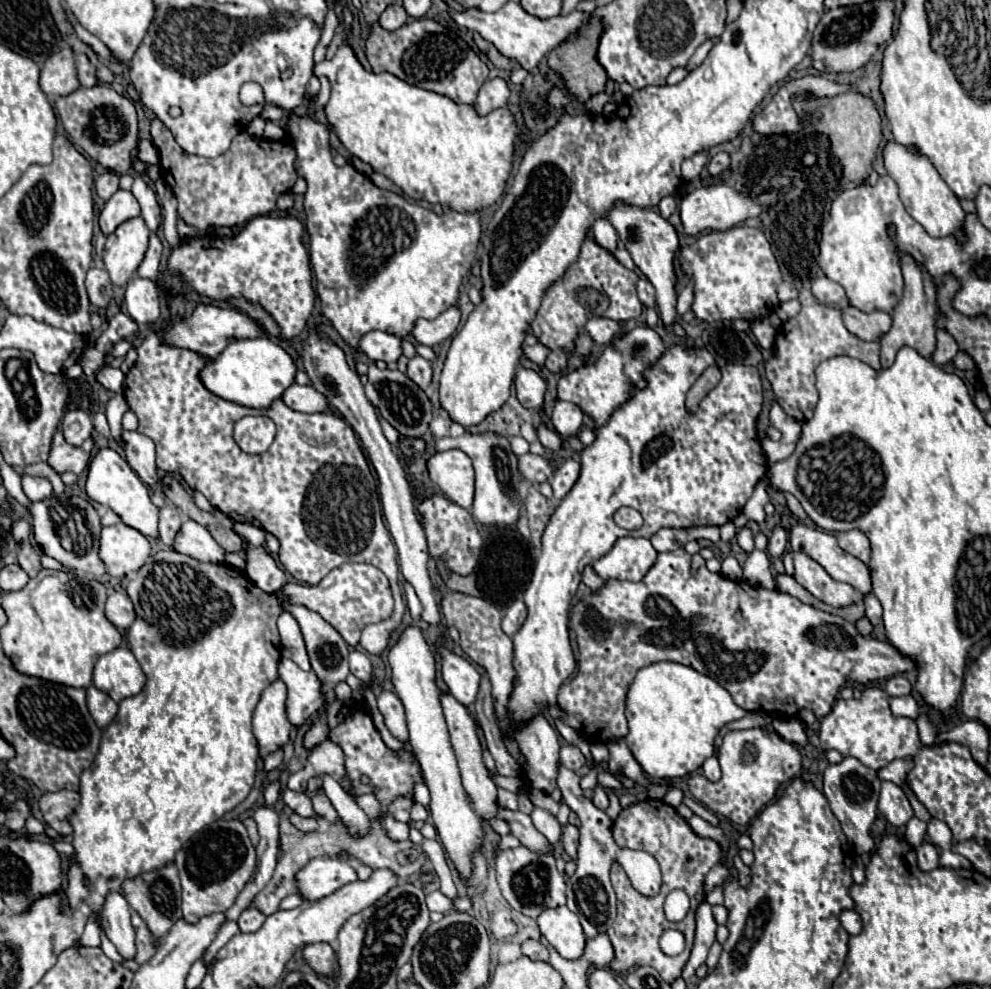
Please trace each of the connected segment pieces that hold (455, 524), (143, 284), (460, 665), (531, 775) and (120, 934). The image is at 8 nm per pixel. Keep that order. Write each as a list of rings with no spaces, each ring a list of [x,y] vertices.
[[[430,496],[420,502],[418,512],[422,514],[422,524],[428,538],[428,550],[432,556],[442,558],[446,566],[458,574],[470,574],[480,558],[482,552],[482,538],[478,534],[478,528],[474,524],[474,518],[468,510],[456,506],[448,498],[442,496]]]
[[[130,278],[126,286],[126,308],[138,324],[154,324],[160,318],[160,300],[154,280]]]
[[[436,642],[436,652],[440,656],[440,672],[442,680],[448,686],[448,692],[464,706],[472,704],[476,700],[480,684],[480,674],[474,664],[468,662],[464,656],[448,650],[442,642]]]
[[[540,714],[516,730],[516,740],[526,758],[524,782],[530,788],[550,794],[558,786],[556,778],[560,768],[560,744],[556,730]]]
[[[108,892],[102,912],[102,928],[106,936],[116,944],[118,952],[124,958],[134,958],[134,928],[130,924],[130,904],[120,892]]]

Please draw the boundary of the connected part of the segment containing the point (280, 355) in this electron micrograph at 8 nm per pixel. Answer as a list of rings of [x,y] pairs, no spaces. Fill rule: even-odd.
[[[252,338],[252,340],[236,340],[232,342],[218,358],[210,360],[200,374],[204,386],[216,396],[248,406],[248,408],[268,408],[274,400],[282,398],[282,392],[294,384],[296,364],[292,356],[268,338]]]

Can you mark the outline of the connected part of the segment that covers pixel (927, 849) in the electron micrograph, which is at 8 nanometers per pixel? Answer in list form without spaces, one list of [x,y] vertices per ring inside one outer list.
[[[922,842],[918,848],[916,848],[916,856],[918,856],[918,868],[922,872],[930,872],[934,868],[938,868],[938,850],[934,844],[930,842]]]

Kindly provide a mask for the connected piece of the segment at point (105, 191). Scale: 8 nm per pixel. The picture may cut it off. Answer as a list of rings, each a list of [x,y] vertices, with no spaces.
[[[106,170],[96,178],[96,192],[100,198],[108,200],[116,190],[118,190],[118,174],[116,172]]]

